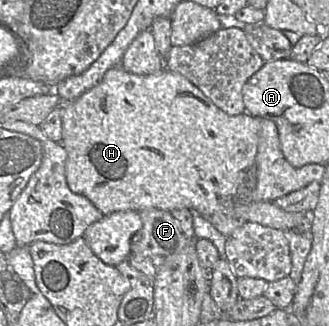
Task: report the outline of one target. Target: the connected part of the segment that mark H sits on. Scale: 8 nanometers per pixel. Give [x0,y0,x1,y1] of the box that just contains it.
[61,65,261,216]

